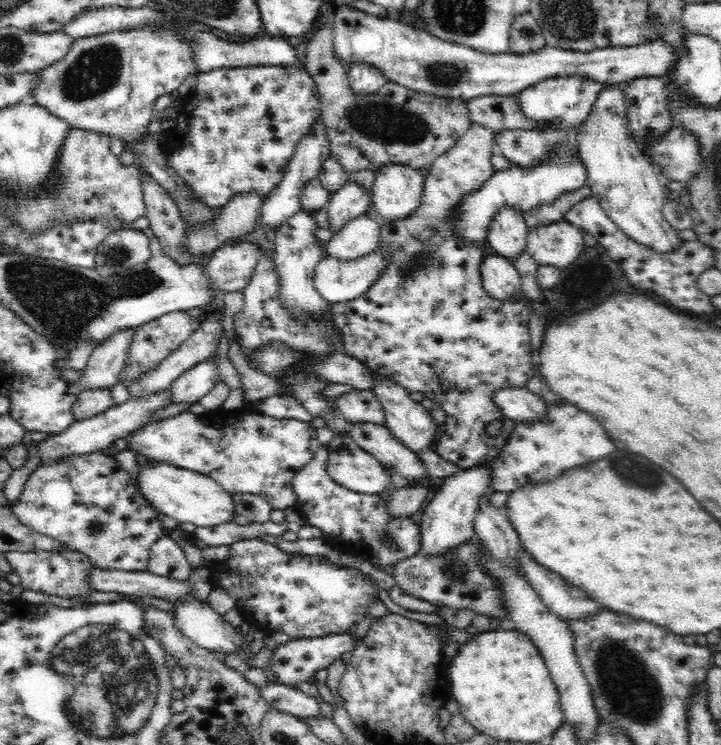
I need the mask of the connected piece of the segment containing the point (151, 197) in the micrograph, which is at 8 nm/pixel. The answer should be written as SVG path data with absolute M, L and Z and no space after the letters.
M139 162L135 164L140 171L145 215L149 220L149 227L158 237L163 254L182 266L192 263L193 258L185 252L186 245L182 245L182 242L186 242L186 233L179 208L158 181L145 172Z

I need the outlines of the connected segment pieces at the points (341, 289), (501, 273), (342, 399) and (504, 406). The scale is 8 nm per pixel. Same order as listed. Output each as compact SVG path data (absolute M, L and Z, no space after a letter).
M376 248L373 253L354 262L339 262L324 256L314 266L312 274L312 282L320 296L333 305L364 294L384 266L382 249Z
M487 250L480 264L483 286L492 298L510 301L510 296L521 292L522 277L509 259Z
M352 389L332 399L334 411L342 419L354 422L385 424L384 411L370 390Z
M525 387L497 390L493 401L506 418L516 423L537 423L548 414L543 397Z

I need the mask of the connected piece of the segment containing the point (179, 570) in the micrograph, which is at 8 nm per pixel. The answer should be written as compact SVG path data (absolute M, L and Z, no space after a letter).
M165 533L150 547L147 570L156 576L186 582L191 564L172 533Z

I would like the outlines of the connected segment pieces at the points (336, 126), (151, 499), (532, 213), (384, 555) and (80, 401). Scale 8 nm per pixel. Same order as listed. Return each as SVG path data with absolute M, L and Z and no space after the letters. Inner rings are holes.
M319 21L316 28L314 28L314 36L309 36L310 42L303 48L302 53L302 62L301 65L306 69L306 72L314 79L314 82L317 86L318 96L320 97L320 106L321 106L321 120L323 121L322 127L324 127L324 135L326 135L326 139L328 139L328 157L332 157L332 159L336 159L336 163L340 164L344 171L348 174L352 174L353 172L359 170L366 170L373 173L376 173L376 170L382 166L382 164L404 164L409 166L410 168L420 169L426 168L429 169L432 166L432 163L438 158L442 156L445 152L448 152L457 142L466 134L466 131L469 129L471 125L471 121L469 118L468 110L466 109L466 101L459 98L446 98L439 97L436 95L424 94L418 92L417 90L410 90L405 86L400 84L396 84L390 80L387 80L376 92L372 92L372 94L356 94L351 89L351 84L347 79L347 71L346 65L336 58L336 53L334 53L333 46L333 34L331 33L331 23L325 23L325 25L321 25L322 22Z
M152 464L143 468L138 478L143 498L166 516L181 523L192 523L196 528L214 528L222 524L234 524L236 507L234 498L210 477L183 470L168 464Z
M588 184L574 192L562 192L558 198L554 198L554 202L540 204L540 206L534 206L532 210L524 212L525 223L529 228L534 228L538 224L560 222L573 206L589 197L592 197L592 192Z
M322 445L294 477L296 507L309 526L322 531L326 540L337 550L349 550L351 554L368 560L377 569L390 570L397 562L420 552L422 528L418 522L419 516L392 517L389 512L390 496L384 499L379 495L359 494L340 486L328 475L329 462L327 445ZM387 535L392 535L397 548L390 549L384 545L383 540Z
M102 386L102 388L83 390L72 405L75 420L79 421L96 416L116 405L112 397L112 387Z

